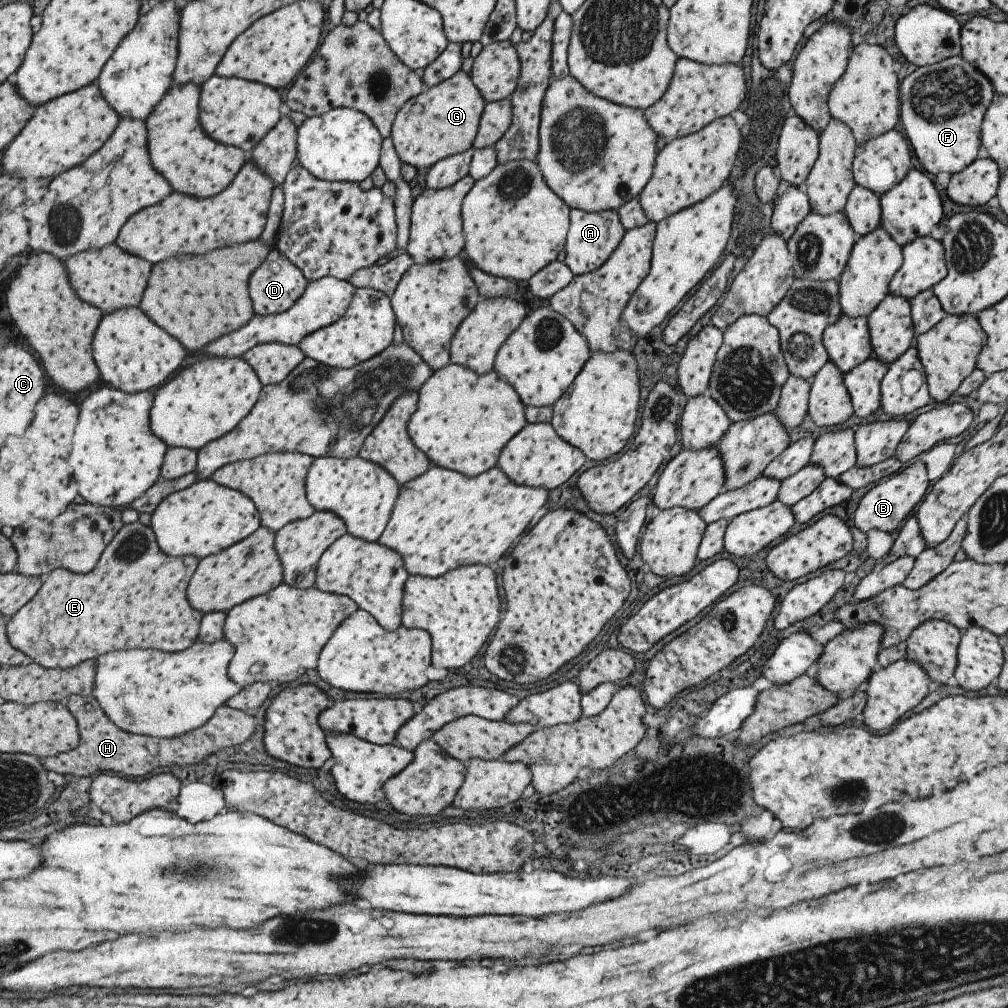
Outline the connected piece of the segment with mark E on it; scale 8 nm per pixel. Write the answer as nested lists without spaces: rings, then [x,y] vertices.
[[[140,521],[125,524],[116,533],[116,536],[110,541],[110,544],[104,549],[100,560],[96,563],[96,568],[88,572],[88,574],[80,574],[72,572],[65,568],[59,568],[44,576],[44,581],[36,596],[27,602],[18,612],[7,618],[7,635],[10,644],[14,648],[21,650],[27,657],[29,662],[34,662],[47,669],[67,669],[79,665],[88,658],[98,658],[110,650],[126,650],[126,648],[158,648],[158,650],[168,650],[168,652],[180,652],[186,650],[188,646],[192,646],[198,640],[198,626],[200,626],[204,613],[196,610],[187,597],[187,590],[192,575],[196,572],[199,565],[197,556],[170,556],[163,553],[158,546],[155,532],[151,526],[142,525]]]

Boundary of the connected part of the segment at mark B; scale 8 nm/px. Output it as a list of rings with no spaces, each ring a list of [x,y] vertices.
[[[922,461],[914,462],[908,468],[902,468],[888,480],[884,480],[882,484],[876,484],[864,494],[855,511],[855,526],[863,533],[872,529],[887,533],[894,532],[900,526],[900,522],[914,510],[914,506],[922,502],[924,494],[928,492],[928,486],[930,486],[930,479]]]

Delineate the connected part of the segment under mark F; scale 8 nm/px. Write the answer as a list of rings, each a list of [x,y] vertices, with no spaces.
[[[950,57],[934,63],[918,67],[900,85],[900,120],[906,130],[909,144],[918,158],[922,168],[930,174],[948,172],[956,174],[964,170],[978,158],[981,145],[981,126],[994,98],[995,90],[989,78],[979,71],[975,65],[960,57]]]

